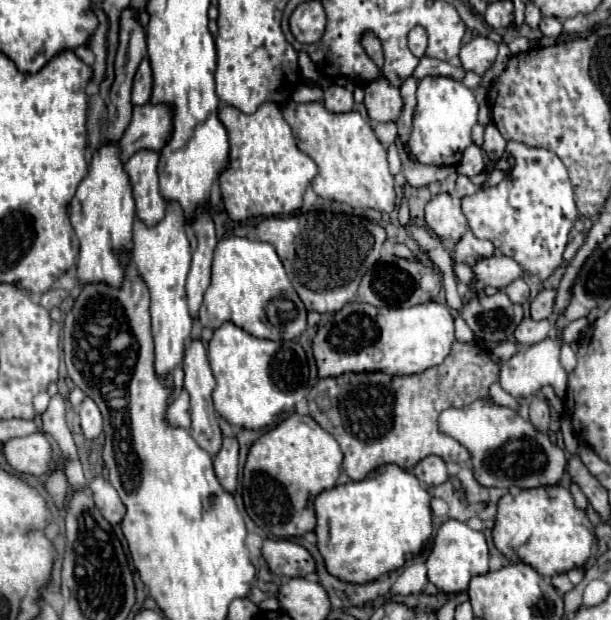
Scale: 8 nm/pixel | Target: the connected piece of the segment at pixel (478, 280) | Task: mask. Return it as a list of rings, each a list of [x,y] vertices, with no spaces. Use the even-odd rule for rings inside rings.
[[[488,257],[480,259],[472,265],[474,279],[470,289],[474,295],[484,291],[486,287],[506,287],[510,281],[522,277],[522,267],[510,257]]]

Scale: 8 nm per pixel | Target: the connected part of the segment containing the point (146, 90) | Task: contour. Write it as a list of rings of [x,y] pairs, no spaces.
[[[148,57],[142,59],[136,75],[134,75],[134,85],[132,85],[132,103],[134,105],[144,105],[150,101],[152,95],[152,69]]]

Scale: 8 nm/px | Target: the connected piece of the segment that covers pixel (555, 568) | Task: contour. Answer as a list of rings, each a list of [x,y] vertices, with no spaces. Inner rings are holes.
[[[544,485],[544,487],[518,491],[510,505],[500,505],[498,503],[496,525],[492,529],[492,539],[494,539],[496,549],[500,553],[504,553],[511,562],[522,561],[522,563],[528,563],[536,569],[538,575],[554,577],[554,575],[560,575],[560,573],[570,571],[574,567],[582,567],[588,561],[588,557],[592,555],[594,527],[588,521],[586,513],[580,511],[574,505],[572,493],[566,487],[562,487],[562,485]]]

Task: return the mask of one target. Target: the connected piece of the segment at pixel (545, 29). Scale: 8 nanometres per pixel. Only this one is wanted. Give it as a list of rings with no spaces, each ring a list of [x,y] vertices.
[[[542,17],[542,21],[540,21],[540,31],[542,31],[546,37],[558,39],[558,37],[562,35],[562,23],[560,23],[556,17]]]

